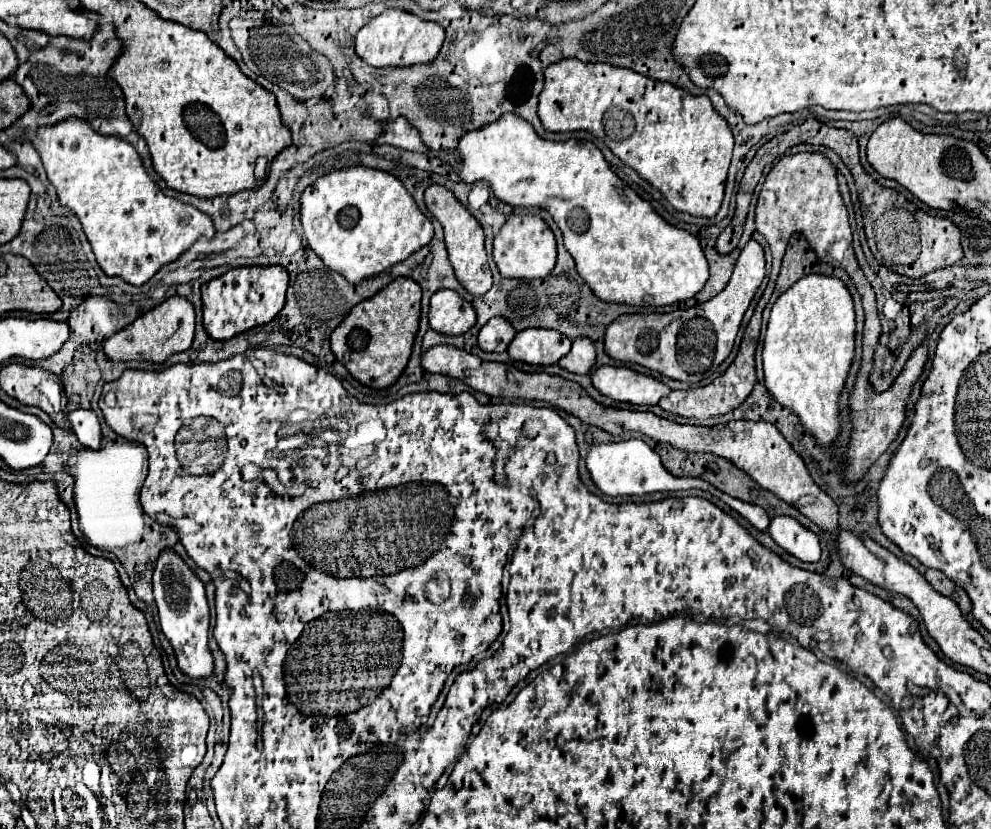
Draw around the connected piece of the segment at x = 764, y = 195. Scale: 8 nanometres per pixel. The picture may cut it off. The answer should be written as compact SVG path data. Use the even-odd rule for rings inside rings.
M797 153L787 155L775 163L769 171L763 189L759 193L755 209L757 231L767 239L773 253L773 267L781 267L789 237L799 231L809 237L809 245L815 253L825 253L823 261L829 261L831 245L841 239L851 239L849 213L839 193L837 169L821 153Z

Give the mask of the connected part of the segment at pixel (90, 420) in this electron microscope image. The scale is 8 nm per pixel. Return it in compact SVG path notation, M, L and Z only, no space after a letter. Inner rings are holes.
M75 409L69 413L69 421L73 427L73 433L77 441L89 449L99 449L101 447L101 427L97 421L97 415L89 409Z

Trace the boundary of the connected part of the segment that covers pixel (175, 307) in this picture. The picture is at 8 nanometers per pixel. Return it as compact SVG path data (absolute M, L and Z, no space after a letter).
M169 297L161 305L149 309L145 315L137 317L135 323L129 327L121 329L113 337L109 337L103 343L103 351L111 361L153 361L153 363L163 363L167 361L173 353L187 351L193 343L193 331L195 331L195 309L193 303L185 297Z

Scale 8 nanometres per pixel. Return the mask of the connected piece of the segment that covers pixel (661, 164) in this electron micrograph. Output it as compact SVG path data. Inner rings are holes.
M561 59L555 65L545 67L543 75L545 87L539 95L539 119L547 131L585 129L611 147L611 151L645 181L659 189L677 211L697 217L713 217L719 211L731 163L733 135L727 121L713 109L707 95L695 97L667 81L657 81L631 69L607 63L583 63L579 59Z

